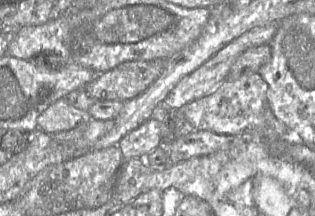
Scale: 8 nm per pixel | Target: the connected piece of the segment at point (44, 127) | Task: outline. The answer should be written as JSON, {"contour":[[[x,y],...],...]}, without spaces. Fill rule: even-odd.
{"contour":[[[65,98],[52,103],[37,119],[37,129],[48,134],[69,131],[84,125],[91,117],[87,112],[70,105]]]}

